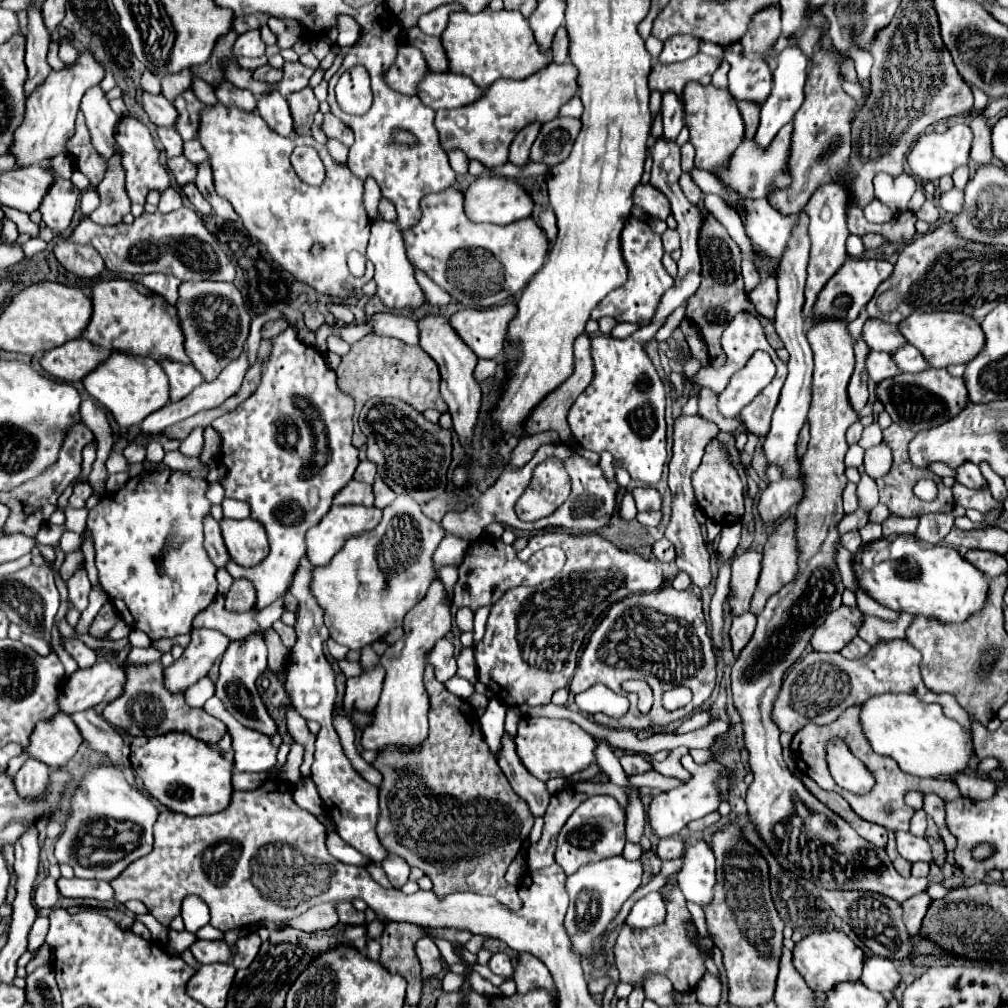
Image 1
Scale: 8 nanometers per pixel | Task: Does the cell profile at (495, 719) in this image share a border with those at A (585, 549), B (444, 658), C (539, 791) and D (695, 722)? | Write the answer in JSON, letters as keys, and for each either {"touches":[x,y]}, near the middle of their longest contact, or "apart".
{"A":{"touches":[500,700]},"B":"apart","C":{"touches":[500,743]},"D":"apart"}

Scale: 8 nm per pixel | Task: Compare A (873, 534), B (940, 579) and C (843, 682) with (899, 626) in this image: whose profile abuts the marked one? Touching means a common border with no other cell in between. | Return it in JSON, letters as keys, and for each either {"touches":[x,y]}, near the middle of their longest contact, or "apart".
{"A":"apart","B":{"touches":[907,613]},"C":{"touches":[888,639]}}

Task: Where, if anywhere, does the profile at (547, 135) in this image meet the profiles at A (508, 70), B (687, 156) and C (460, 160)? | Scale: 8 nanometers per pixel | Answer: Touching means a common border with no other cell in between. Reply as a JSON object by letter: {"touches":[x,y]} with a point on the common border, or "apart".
{"A":"apart","B":"apart","C":"apart"}

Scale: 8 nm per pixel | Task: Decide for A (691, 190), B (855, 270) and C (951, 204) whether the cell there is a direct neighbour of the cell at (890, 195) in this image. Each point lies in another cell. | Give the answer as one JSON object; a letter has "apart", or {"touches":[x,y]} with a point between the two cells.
{"A":"apart","B":"apart","C":"apart"}

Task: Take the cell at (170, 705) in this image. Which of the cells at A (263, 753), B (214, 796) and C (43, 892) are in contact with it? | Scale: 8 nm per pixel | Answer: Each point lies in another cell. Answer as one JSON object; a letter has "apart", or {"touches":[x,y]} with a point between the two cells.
{"A":{"touches":[216,718]},"B":{"touches":[188,734]},"C":"apart"}

